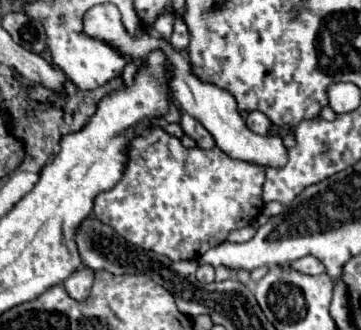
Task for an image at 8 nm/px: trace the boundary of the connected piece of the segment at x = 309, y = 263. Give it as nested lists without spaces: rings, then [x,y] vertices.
[[[315,256],[299,258],[299,260],[291,262],[291,268],[299,270],[299,272],[305,272],[305,274],[323,274],[325,272],[325,266]]]

